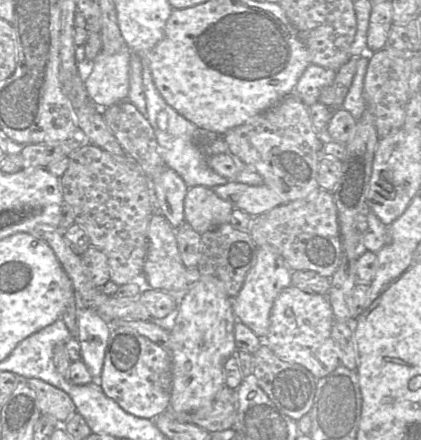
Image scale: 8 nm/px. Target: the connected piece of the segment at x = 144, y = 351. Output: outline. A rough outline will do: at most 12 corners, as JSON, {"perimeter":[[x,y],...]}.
{"perimeter":[[112,330],[98,382],[139,418],[170,408],[170,352]]}

